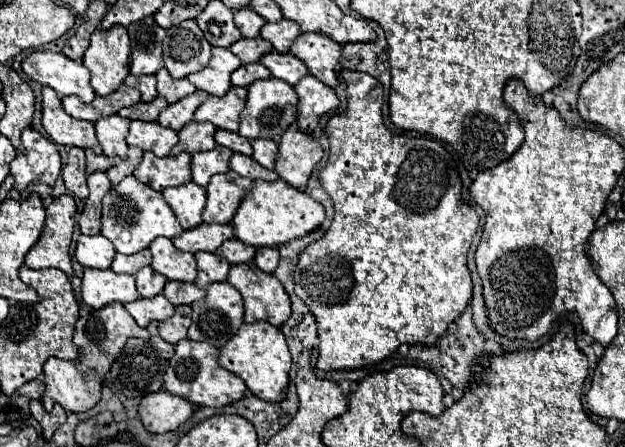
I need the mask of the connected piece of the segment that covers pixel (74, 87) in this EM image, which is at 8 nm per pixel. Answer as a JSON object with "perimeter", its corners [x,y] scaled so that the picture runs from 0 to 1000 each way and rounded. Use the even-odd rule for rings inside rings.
{"perimeter":[[[53,114],[37,141],[37,163],[82,199],[94,213],[123,213],[133,230],[152,221],[152,204],[142,190],[142,159],[130,136],[117,136],[101,119],[85,114]]]}

